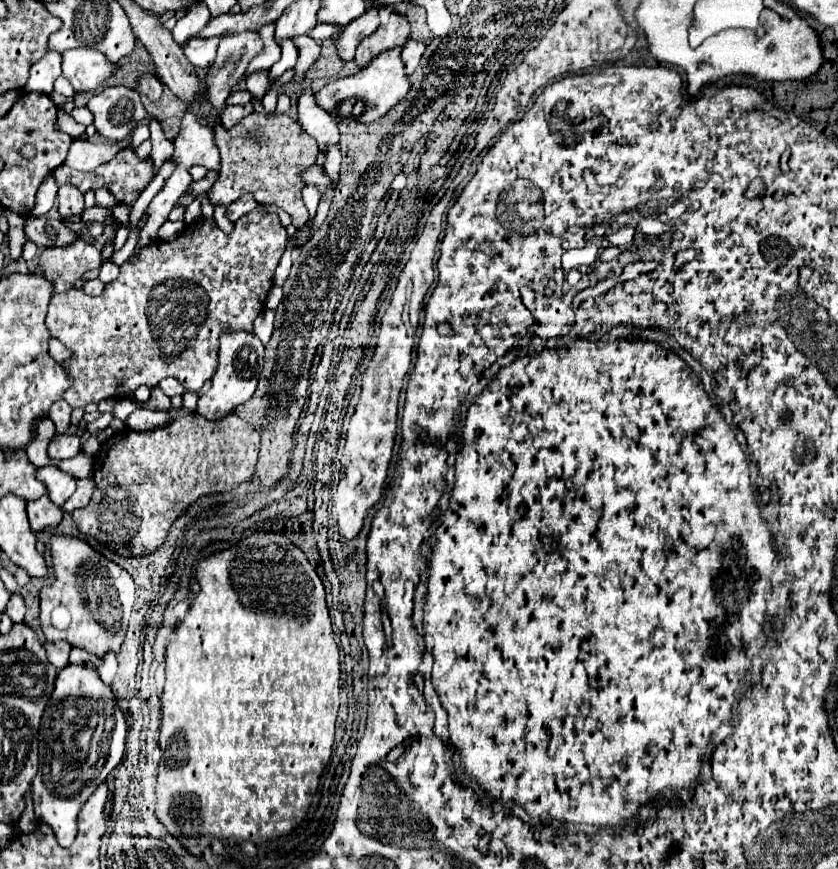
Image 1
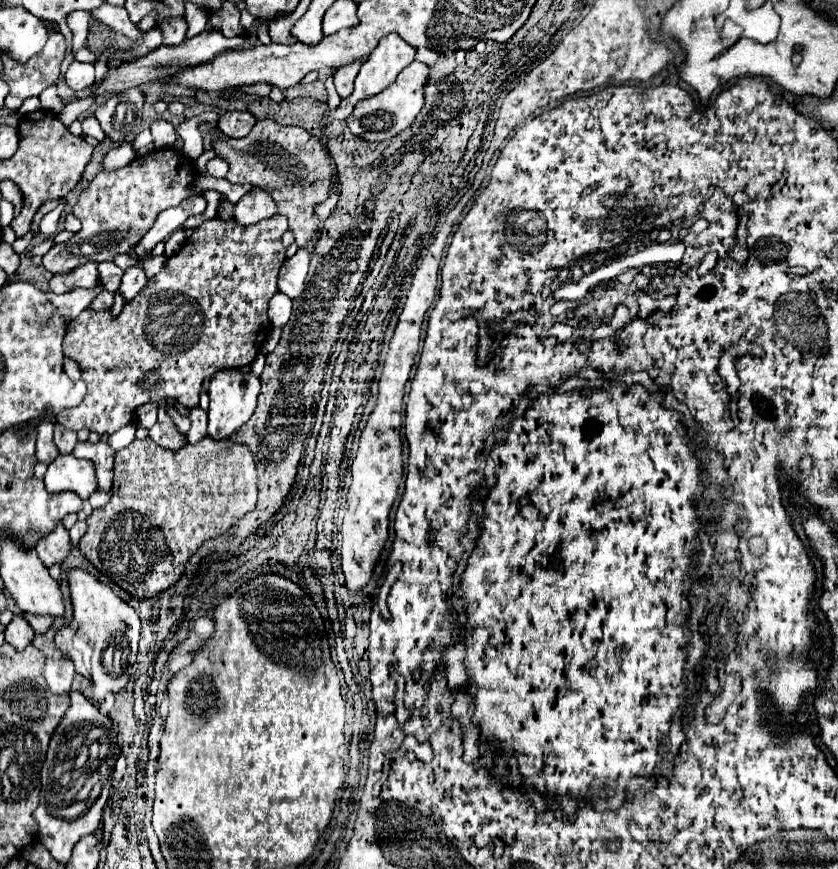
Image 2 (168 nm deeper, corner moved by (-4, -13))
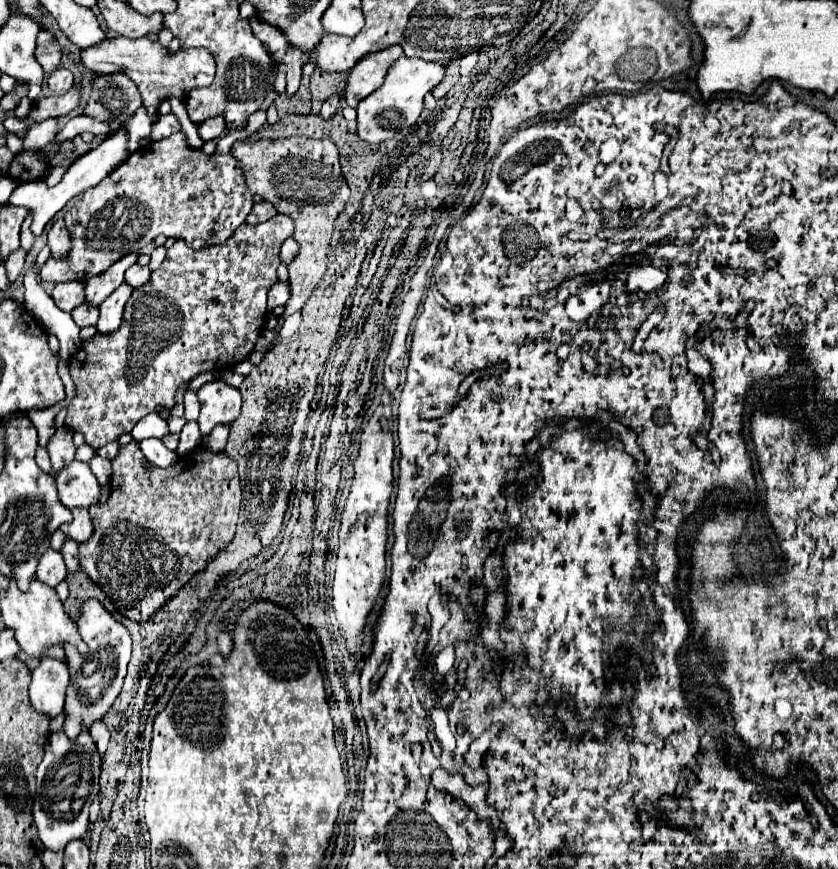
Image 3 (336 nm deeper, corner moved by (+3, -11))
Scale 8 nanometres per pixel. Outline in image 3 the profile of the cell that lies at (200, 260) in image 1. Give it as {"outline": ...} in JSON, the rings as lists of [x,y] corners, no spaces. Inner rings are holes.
{"outline":[[[277,214],[275,218],[271,218],[269,222],[263,222],[263,224],[257,224],[257,226],[249,226],[249,224],[241,224],[237,228],[237,232],[225,242],[225,244],[217,244],[217,246],[209,246],[205,250],[193,250],[189,246],[185,246],[185,242],[175,242],[169,250],[167,250],[167,256],[165,260],[161,262],[161,266],[151,274],[149,282],[143,284],[141,288],[133,290],[127,306],[125,306],[125,314],[123,314],[123,324],[119,330],[115,330],[113,334],[109,336],[101,336],[97,334],[93,340],[89,342],[83,342],[83,346],[79,348],[79,352],[69,360],[69,368],[71,368],[71,378],[75,382],[75,396],[71,400],[71,404],[67,406],[67,428],[71,428],[73,432],[81,432],[85,436],[85,442],[91,446],[91,448],[101,448],[113,440],[117,440],[121,434],[127,434],[133,430],[133,426],[147,414],[151,412],[157,412],[159,408],[171,408],[175,404],[175,390],[179,384],[183,382],[189,382],[193,376],[197,376],[199,372],[209,372],[209,370],[217,370],[221,366],[225,368],[231,368],[239,362],[243,362],[251,352],[253,352],[253,346],[263,330],[263,322],[265,322],[265,314],[267,314],[267,292],[269,288],[277,282],[277,268],[279,268],[279,248],[281,244],[293,236],[295,232],[295,226],[293,226],[293,220],[289,216],[283,216],[283,214]]]}

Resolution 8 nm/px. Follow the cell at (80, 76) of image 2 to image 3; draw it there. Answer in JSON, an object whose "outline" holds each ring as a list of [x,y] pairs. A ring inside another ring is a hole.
{"outline":[[[57,68],[53,74],[49,74],[47,86],[49,86],[49,90],[53,90],[55,94],[67,92],[67,90],[73,86],[73,74],[71,74],[71,70]]]}

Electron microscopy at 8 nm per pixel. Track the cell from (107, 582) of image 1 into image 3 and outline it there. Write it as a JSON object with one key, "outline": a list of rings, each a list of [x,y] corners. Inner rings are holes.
{"outline":[[[87,600],[83,604],[77,626],[81,628],[83,642],[89,646],[89,656],[85,658],[85,656],[77,654],[77,650],[73,650],[73,646],[63,646],[65,654],[67,654],[69,672],[71,672],[71,686],[67,690],[67,700],[65,700],[65,708],[63,708],[63,712],[65,712],[63,730],[65,730],[65,734],[71,742],[77,740],[77,736],[83,730],[89,730],[91,724],[95,720],[103,718],[107,714],[107,710],[113,706],[115,698],[119,696],[119,692],[123,688],[127,664],[129,664],[129,658],[131,658],[131,636],[129,636],[127,628],[121,626],[97,600]],[[91,660],[95,662],[95,672],[85,678],[85,686],[81,686],[83,690],[79,690],[73,682],[75,682],[75,678],[83,678],[81,676],[83,666]]]}

